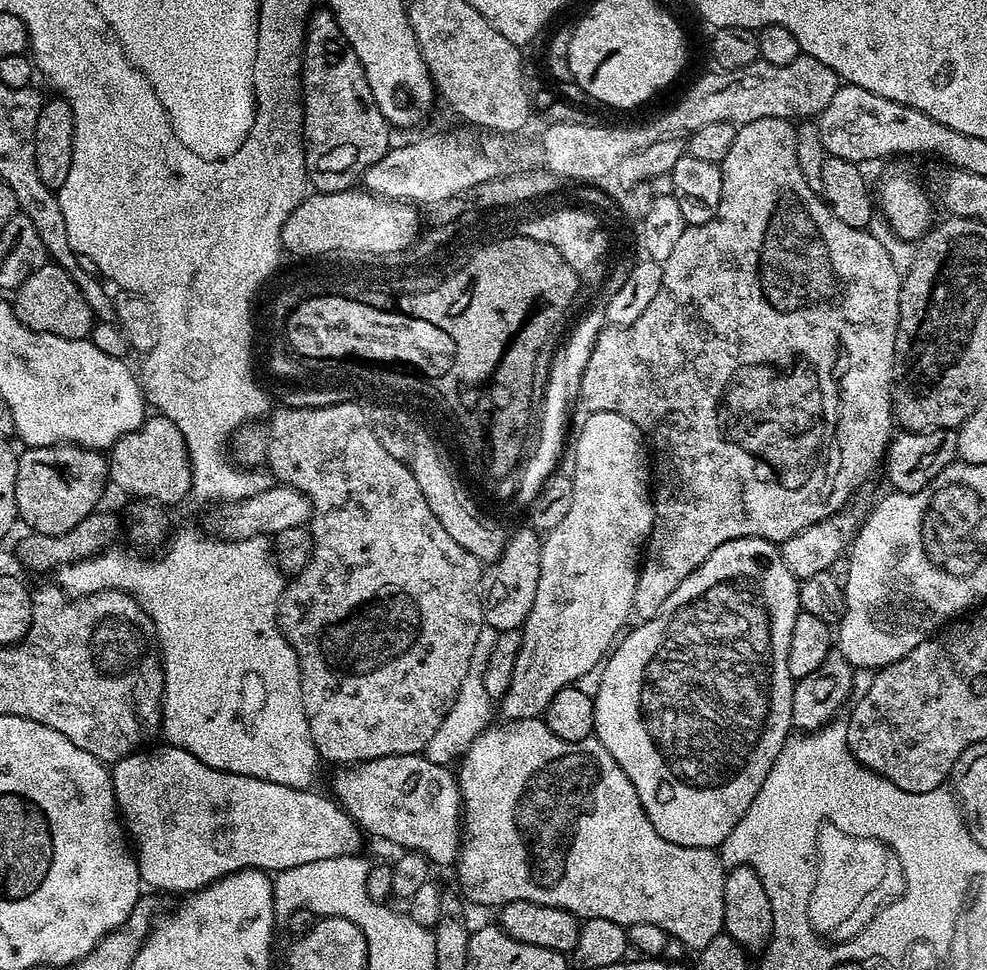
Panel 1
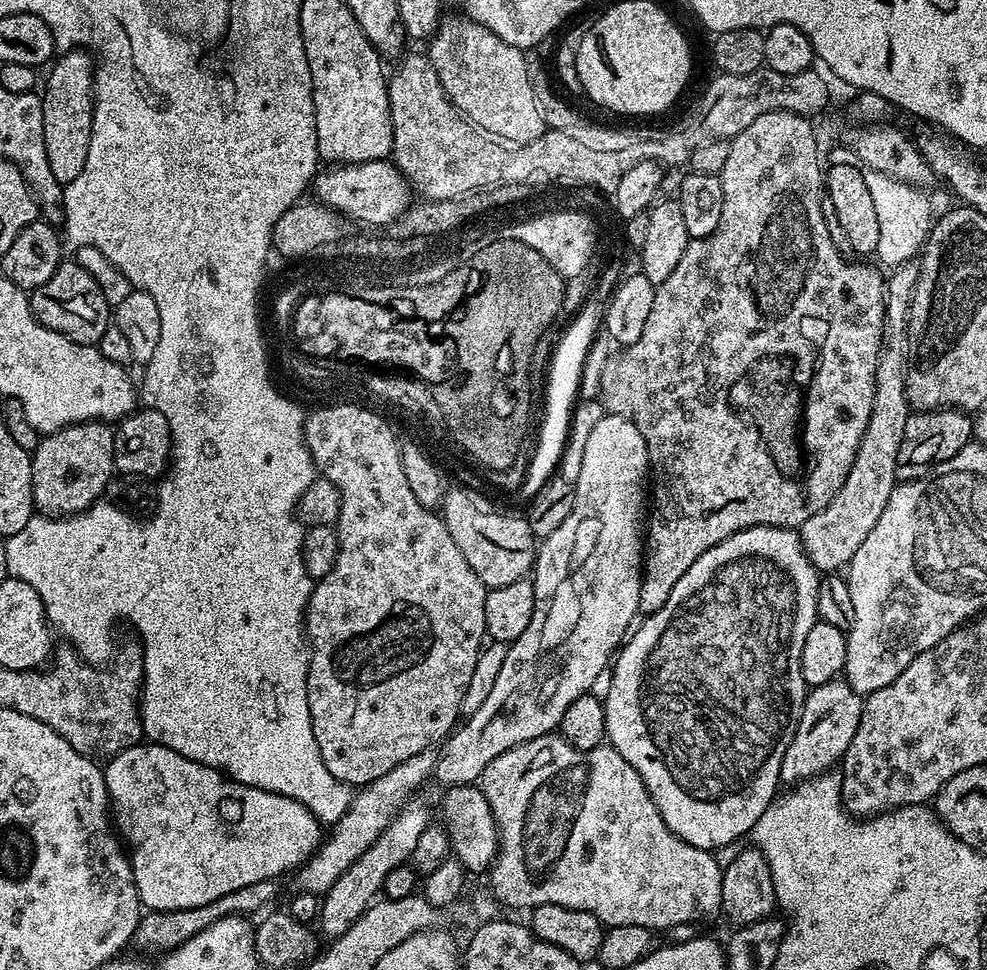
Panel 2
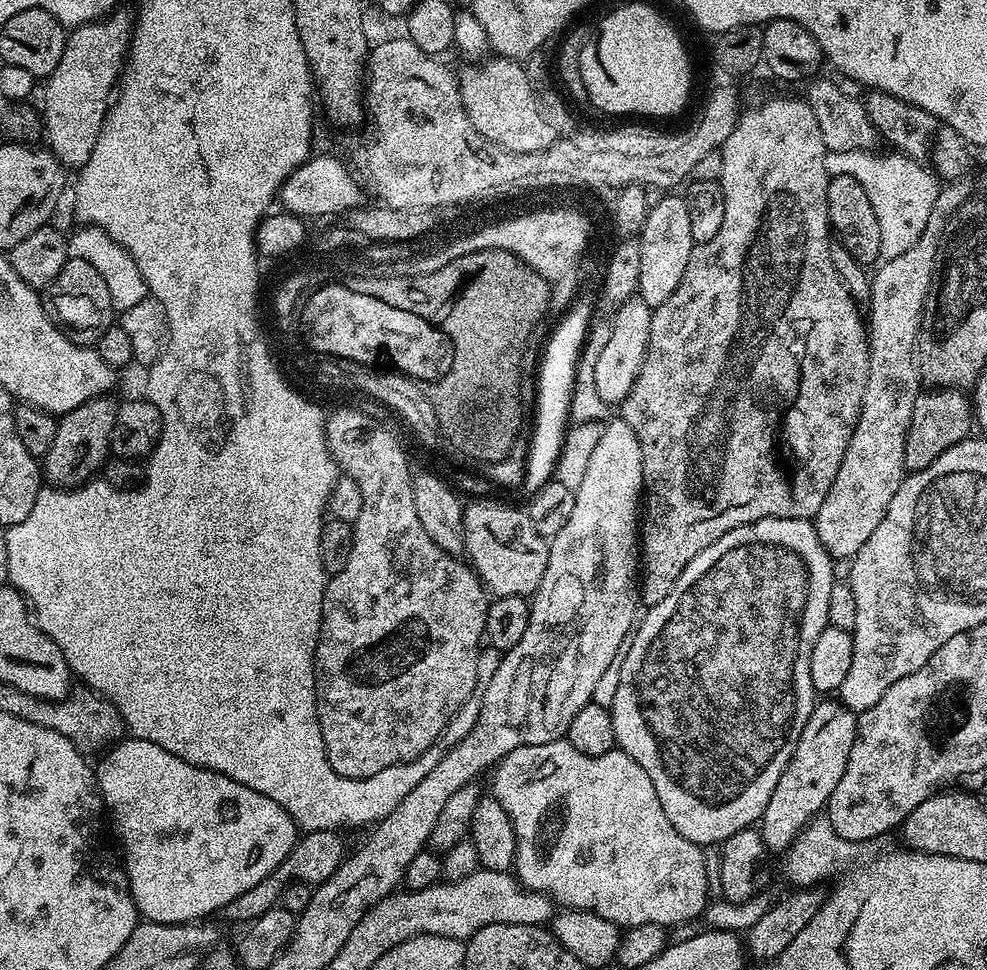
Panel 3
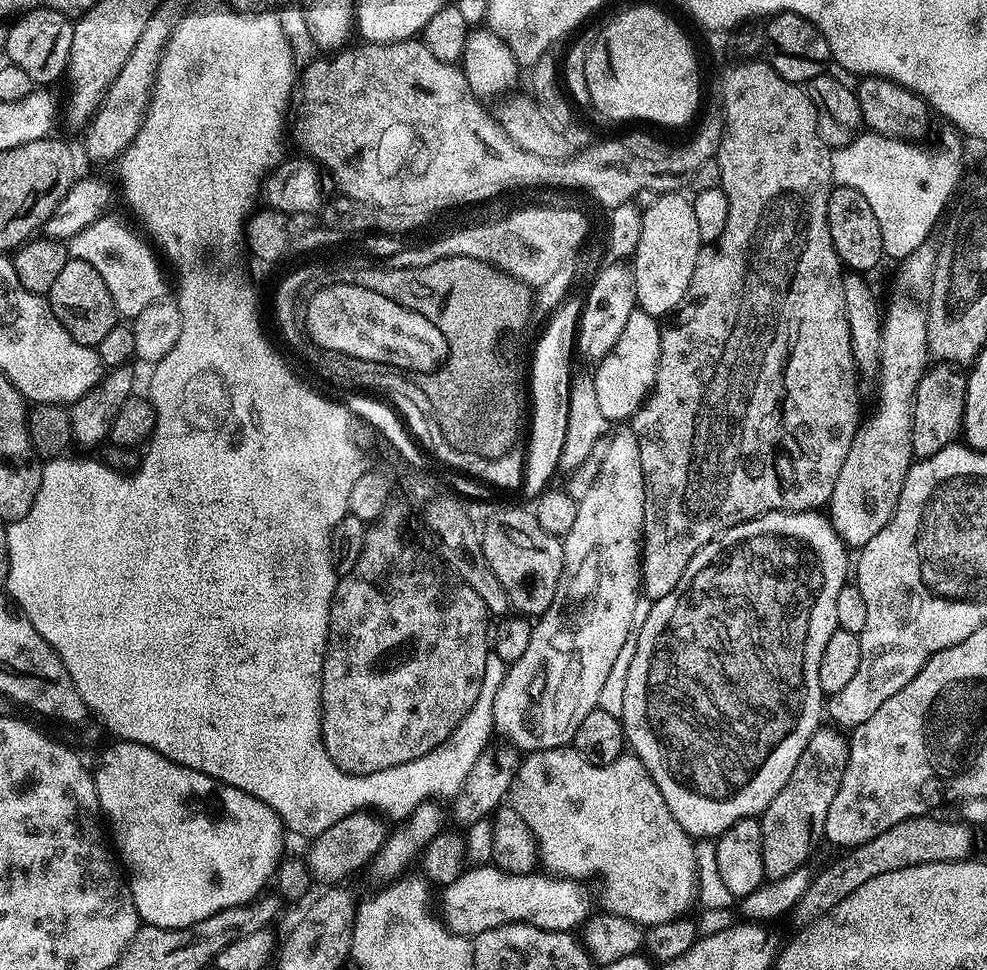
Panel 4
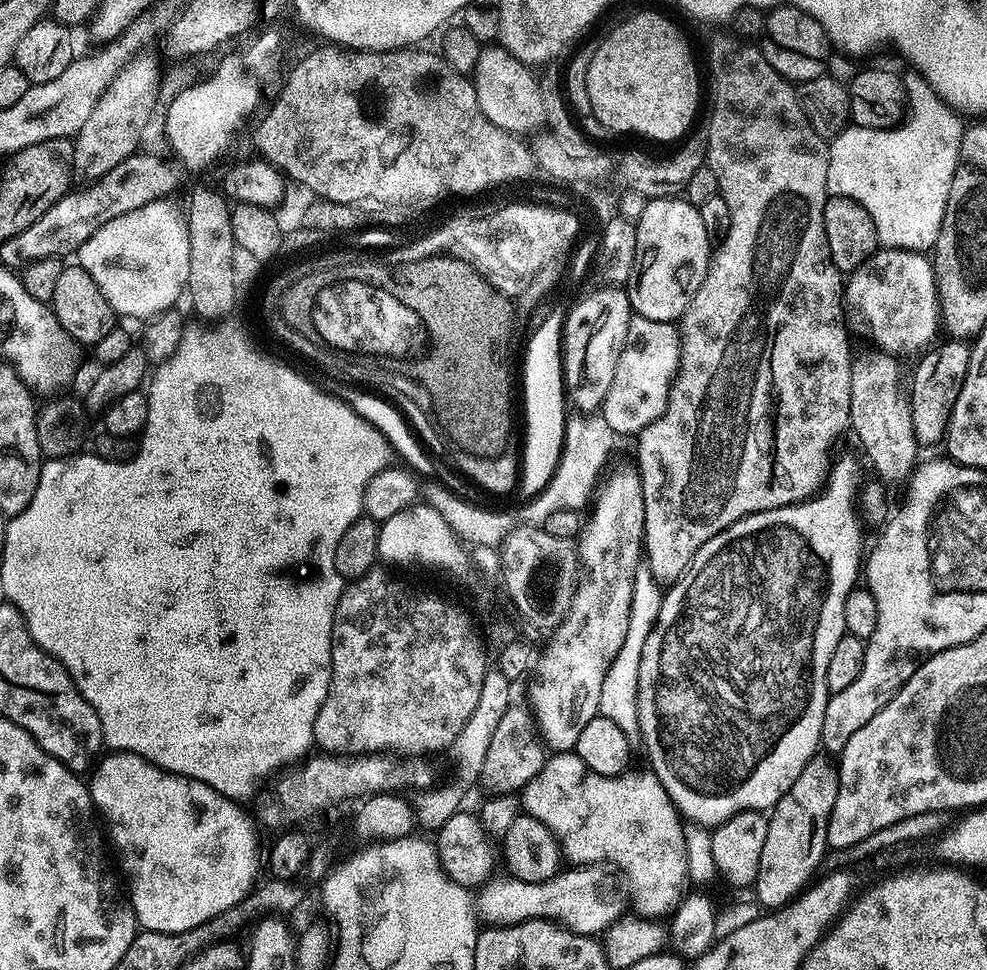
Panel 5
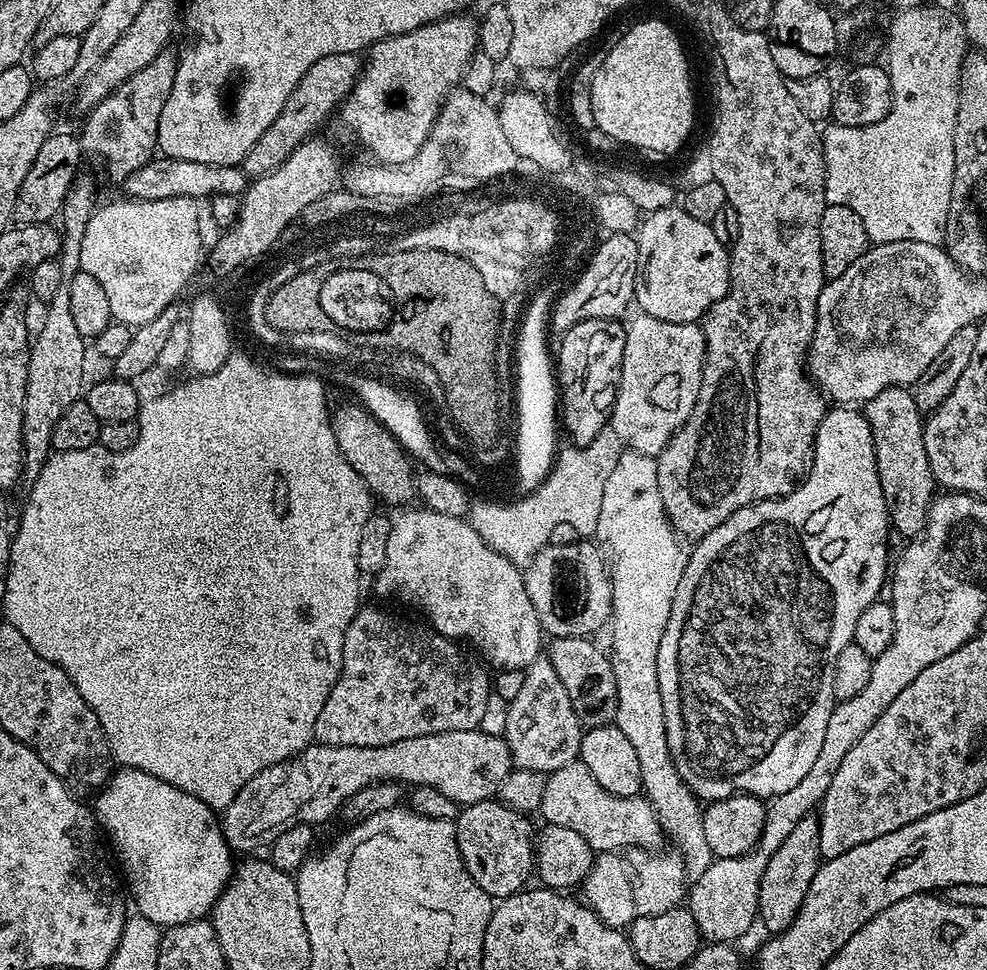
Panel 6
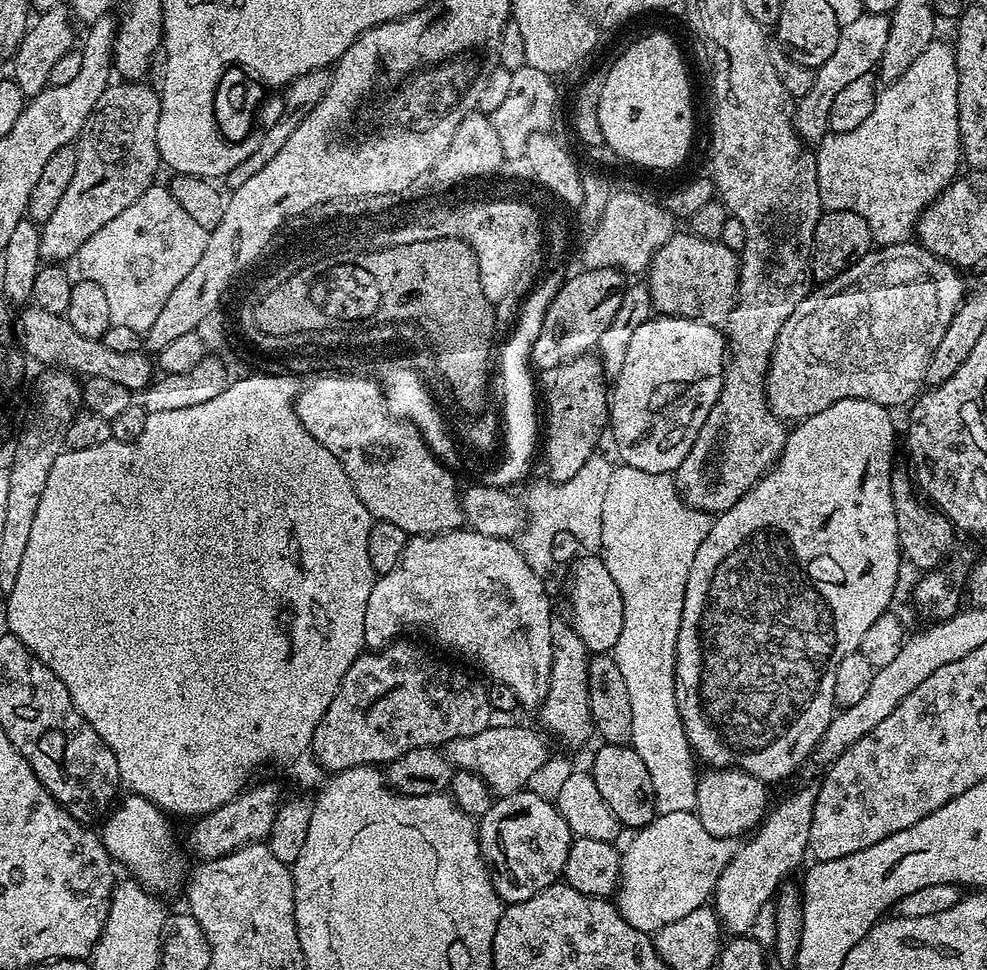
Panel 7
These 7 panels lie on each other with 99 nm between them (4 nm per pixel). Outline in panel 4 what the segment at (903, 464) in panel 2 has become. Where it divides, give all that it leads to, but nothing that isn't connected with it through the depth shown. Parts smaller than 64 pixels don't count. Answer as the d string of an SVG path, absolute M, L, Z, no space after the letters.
M936 362L918 382L912 403L912 454L927 458L946 446L957 443L964 426L964 403L968 393L968 377L955 363Z

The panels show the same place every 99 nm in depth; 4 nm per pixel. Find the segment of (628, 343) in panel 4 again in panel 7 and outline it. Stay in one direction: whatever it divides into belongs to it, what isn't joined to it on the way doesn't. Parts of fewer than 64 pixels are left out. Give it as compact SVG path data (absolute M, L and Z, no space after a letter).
M656 314L646 322L642 322L642 326L638 326L638 330L634 330L634 334L630 337L630 347L626 349L626 362L622 362L622 370L615 373L614 376L616 388L614 384L610 392L610 436L612 432L612 440L616 443L616 452L620 455L619 463L621 465L646 470L650 474L675 473L682 458L686 458L686 454L690 454L690 446L694 446L694 438L698 438L698 430L702 430L702 422L706 422L706 414L710 414L714 402L718 400L718 394L724 381L724 365L727 355L728 346L723 331L717 325L708 324L706 321Z

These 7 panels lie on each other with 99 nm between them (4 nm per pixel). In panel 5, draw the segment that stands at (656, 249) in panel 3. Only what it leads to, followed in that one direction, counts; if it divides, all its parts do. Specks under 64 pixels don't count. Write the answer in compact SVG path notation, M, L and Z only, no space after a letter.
M664 196L660 199L649 199L640 219L635 221L635 226L638 275L635 277L636 293L633 291L630 296L633 313L650 321L679 321L708 277L708 267L714 255L714 244L708 239L706 226L702 226L700 209L687 198Z

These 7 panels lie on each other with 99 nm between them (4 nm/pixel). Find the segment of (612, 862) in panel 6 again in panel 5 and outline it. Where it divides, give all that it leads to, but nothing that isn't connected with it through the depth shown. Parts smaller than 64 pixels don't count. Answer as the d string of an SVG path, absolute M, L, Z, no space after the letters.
M599 863L572 866L546 882L522 882L515 878L493 878L478 892L478 916L485 925L503 926L522 920L554 920L583 936L608 931L615 920L625 915L620 896L608 885L608 872Z

